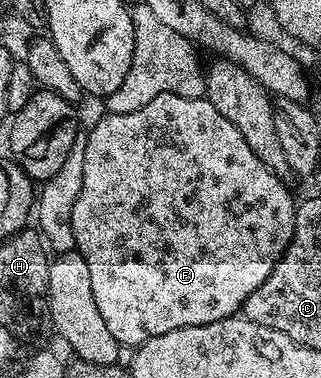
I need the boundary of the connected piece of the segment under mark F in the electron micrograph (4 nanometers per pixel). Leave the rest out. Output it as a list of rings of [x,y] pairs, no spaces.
[[[163,94],[162,96],[154,96],[154,100],[150,100],[150,104],[146,104],[146,108],[138,108],[138,112],[122,112],[121,114],[105,113],[104,118],[100,118],[92,126],[92,131],[87,131],[86,140],[86,160],[83,161],[83,179],[82,190],[78,194],[73,208],[73,234],[76,241],[75,249],[82,256],[82,260],[86,260],[86,268],[90,268],[90,288],[94,291],[94,300],[98,304],[98,312],[102,312],[102,320],[106,320],[106,328],[110,328],[114,340],[120,342],[121,347],[135,348],[140,346],[146,340],[150,340],[154,336],[162,336],[162,332],[174,332],[174,328],[186,328],[187,326],[205,326],[206,324],[214,324],[218,320],[226,320],[227,318],[239,315],[244,308],[244,302],[258,288],[262,288],[262,284],[271,276],[284,250],[292,242],[292,233],[296,227],[296,208],[297,199],[292,199],[292,194],[288,191],[289,183],[285,179],[280,178],[274,172],[270,172],[266,168],[266,164],[262,164],[262,160],[258,160],[258,156],[254,156],[254,152],[250,149],[250,144],[246,144],[242,132],[238,132],[238,128],[234,128],[234,124],[230,124],[230,120],[226,120],[226,116],[222,116],[222,112],[218,112],[218,108],[214,108],[214,104],[210,104],[207,97],[203,98],[187,98],[186,96],[178,96],[177,94]]]

